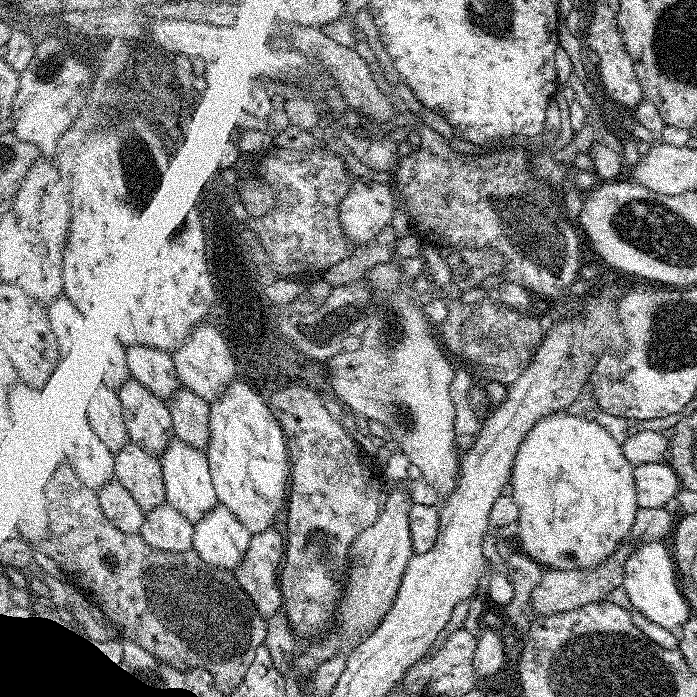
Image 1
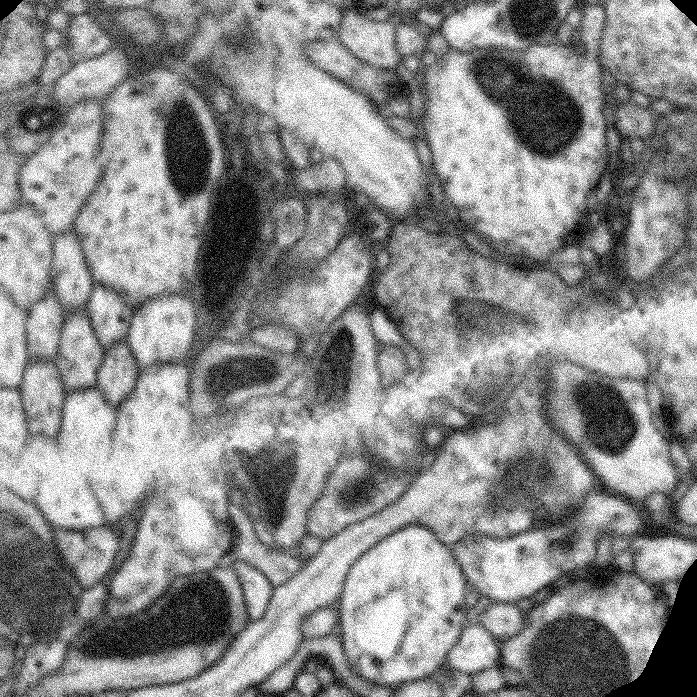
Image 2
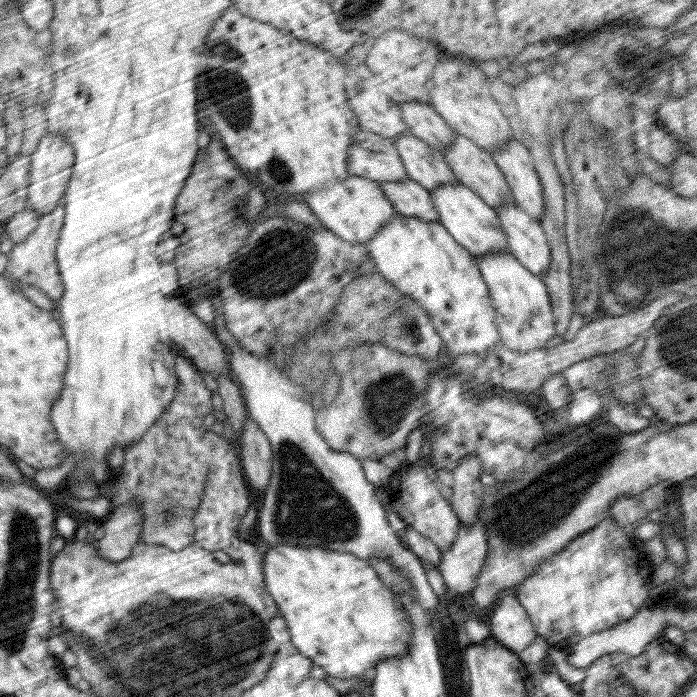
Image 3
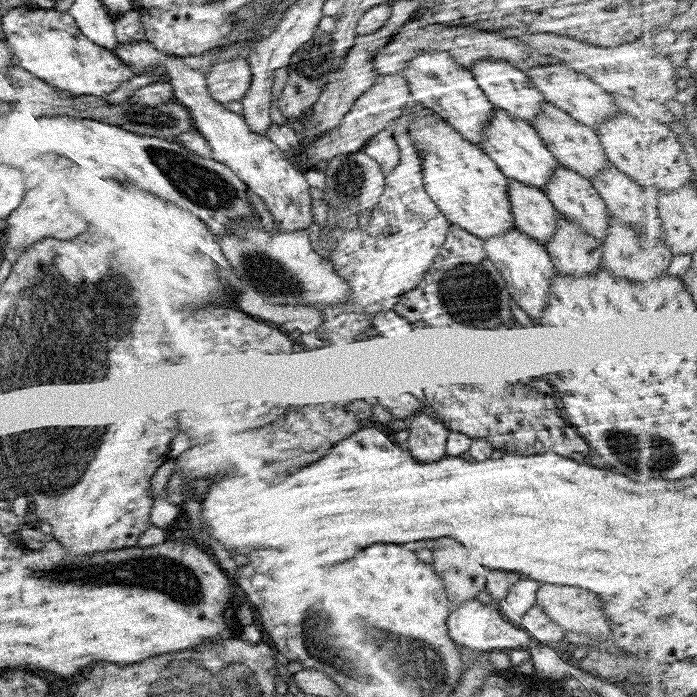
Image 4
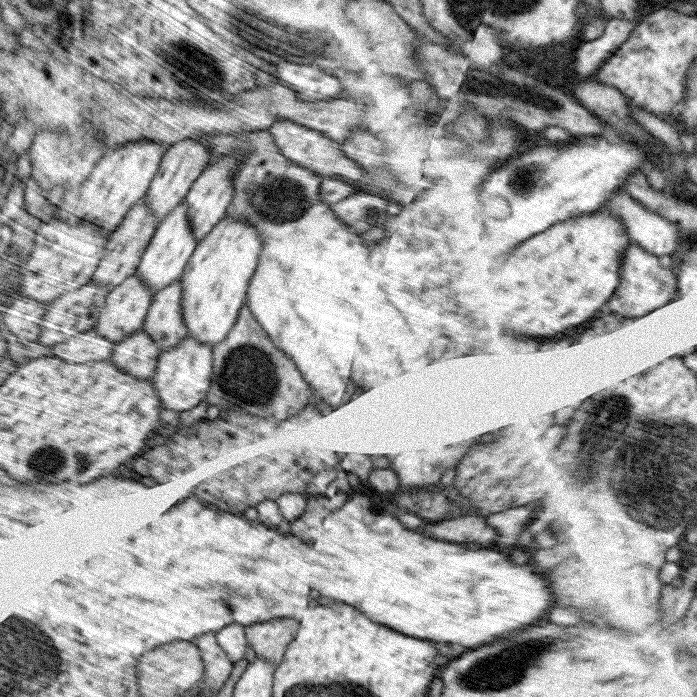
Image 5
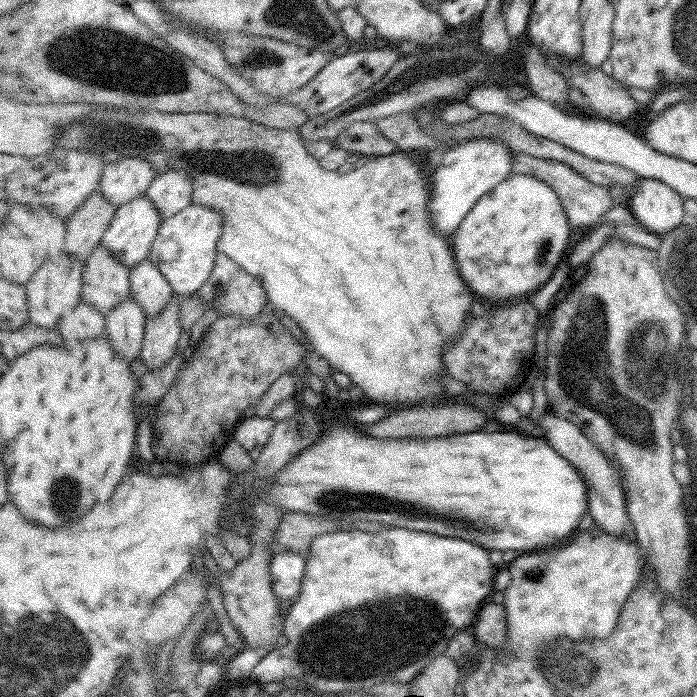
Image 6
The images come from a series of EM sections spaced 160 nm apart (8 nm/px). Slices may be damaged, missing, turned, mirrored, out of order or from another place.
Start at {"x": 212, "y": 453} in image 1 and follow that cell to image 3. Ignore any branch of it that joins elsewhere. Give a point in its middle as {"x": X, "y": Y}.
{"x": 422, "y": 259}

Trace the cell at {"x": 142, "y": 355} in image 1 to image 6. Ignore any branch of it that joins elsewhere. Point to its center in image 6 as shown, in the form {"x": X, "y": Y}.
{"x": 127, "y": 328}

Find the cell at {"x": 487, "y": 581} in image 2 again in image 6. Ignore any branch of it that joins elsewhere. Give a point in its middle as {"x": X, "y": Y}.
{"x": 585, "y": 202}

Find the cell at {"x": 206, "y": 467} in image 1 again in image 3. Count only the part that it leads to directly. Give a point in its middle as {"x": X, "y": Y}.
{"x": 472, "y": 225}

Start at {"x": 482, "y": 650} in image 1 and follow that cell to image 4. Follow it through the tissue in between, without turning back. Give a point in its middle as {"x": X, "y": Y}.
{"x": 287, "y": 195}

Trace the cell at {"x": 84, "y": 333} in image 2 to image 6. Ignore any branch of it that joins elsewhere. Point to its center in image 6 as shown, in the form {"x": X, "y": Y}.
{"x": 108, "y": 282}

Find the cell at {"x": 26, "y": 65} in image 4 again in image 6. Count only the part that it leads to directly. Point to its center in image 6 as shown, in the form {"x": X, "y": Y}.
{"x": 555, "y": 21}

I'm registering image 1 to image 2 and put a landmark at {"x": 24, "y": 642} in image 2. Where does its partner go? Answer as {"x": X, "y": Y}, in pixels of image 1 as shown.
{"x": 235, "y": 677}

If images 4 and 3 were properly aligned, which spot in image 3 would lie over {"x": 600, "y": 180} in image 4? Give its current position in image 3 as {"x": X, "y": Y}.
{"x": 422, "y": 129}

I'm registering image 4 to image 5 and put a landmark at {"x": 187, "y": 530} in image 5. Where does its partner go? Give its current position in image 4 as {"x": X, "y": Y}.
{"x": 555, "y": 483}

